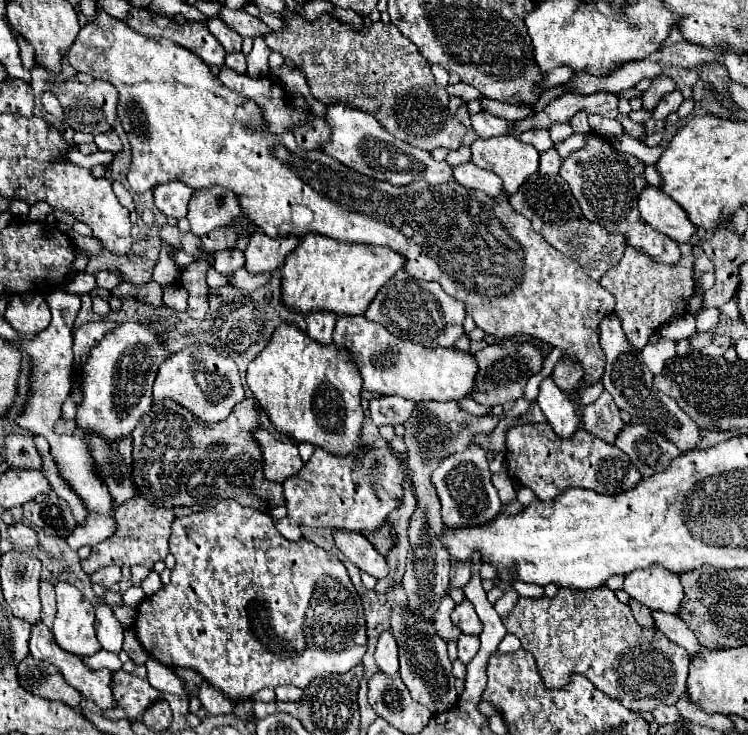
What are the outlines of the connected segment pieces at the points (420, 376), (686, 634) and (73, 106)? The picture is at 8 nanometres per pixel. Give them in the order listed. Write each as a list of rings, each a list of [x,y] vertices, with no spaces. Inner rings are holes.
[[[338,316],[334,328],[334,346],[346,348],[362,376],[362,388],[382,396],[400,396],[414,402],[420,400],[460,400],[474,384],[474,360],[466,352],[454,348],[426,348],[392,336],[382,324],[374,324],[364,316]]]
[[[652,612],[652,616],[656,620],[656,628],[660,632],[664,632],[674,644],[684,646],[686,652],[690,654],[690,658],[694,658],[696,654],[702,652],[702,646],[700,646],[698,638],[694,636],[694,632],[678,616],[670,616],[666,612]]]
[[[76,74],[74,78],[64,80],[64,82],[52,80],[52,94],[60,100],[66,124],[72,130],[88,132],[88,134],[94,134],[94,136],[112,130],[112,122],[116,120],[118,96],[116,96],[116,90],[108,82],[96,80],[96,78],[86,76],[86,74]]]

